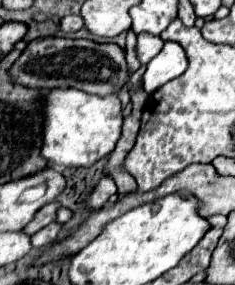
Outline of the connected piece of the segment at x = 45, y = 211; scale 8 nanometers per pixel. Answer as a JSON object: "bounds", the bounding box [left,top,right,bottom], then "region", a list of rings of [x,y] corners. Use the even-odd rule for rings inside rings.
{"bounds":[22,202,58,236],"region":[[[50,202],[50,204],[42,206],[42,210],[38,210],[38,214],[36,214],[22,230],[24,230],[28,236],[32,236],[34,232],[42,230],[42,228],[48,226],[50,222],[54,222],[54,218],[56,218],[56,208],[58,208],[56,202]]]}

